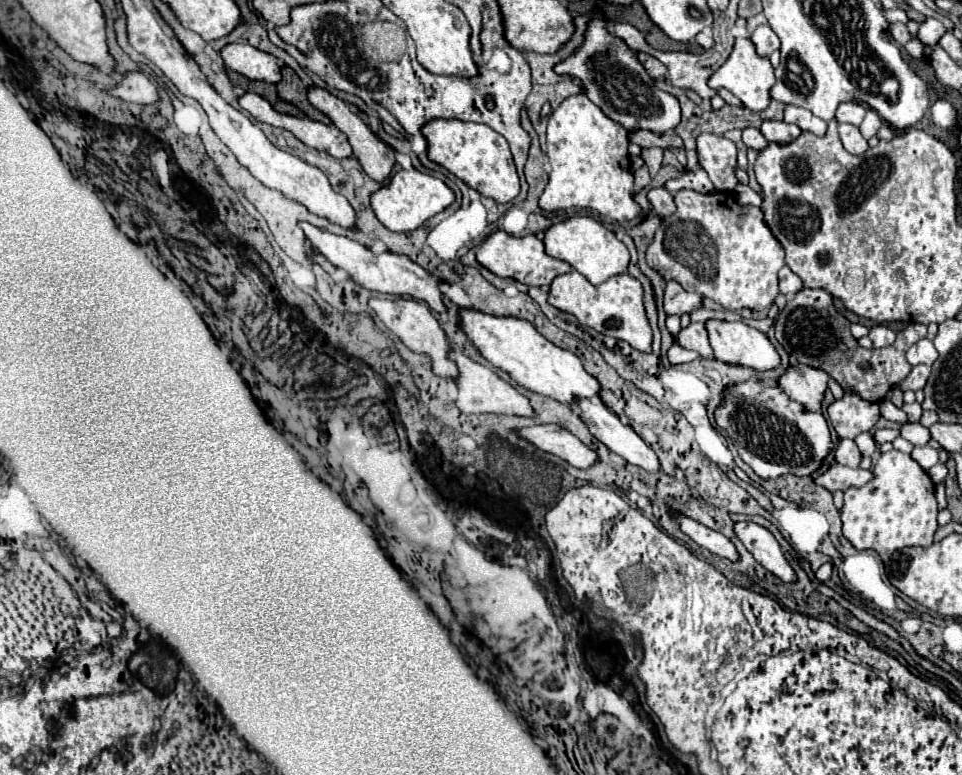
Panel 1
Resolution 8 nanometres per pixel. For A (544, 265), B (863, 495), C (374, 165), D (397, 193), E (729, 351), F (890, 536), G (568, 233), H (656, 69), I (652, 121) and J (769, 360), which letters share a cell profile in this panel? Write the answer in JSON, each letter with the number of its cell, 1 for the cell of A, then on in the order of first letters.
{"A":1,"B":2,"C":3,"D":4,"E":5,"F":2,"G":6,"H":7,"I":8,"J":5}

